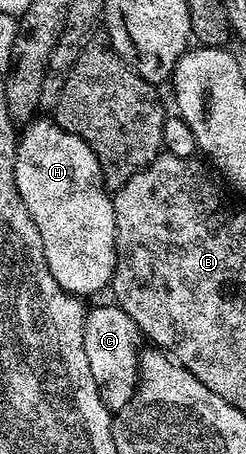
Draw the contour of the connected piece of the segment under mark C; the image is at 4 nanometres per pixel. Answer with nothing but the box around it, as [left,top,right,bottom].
[84,303,140,413]

